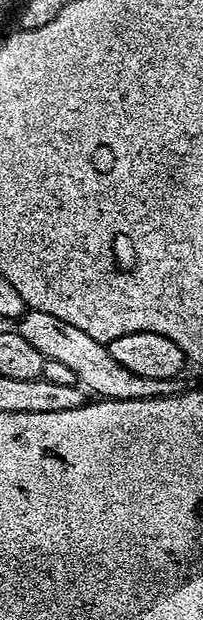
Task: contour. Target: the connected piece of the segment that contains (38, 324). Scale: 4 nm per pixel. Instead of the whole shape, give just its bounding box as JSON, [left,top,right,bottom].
[16,310,184,399]

